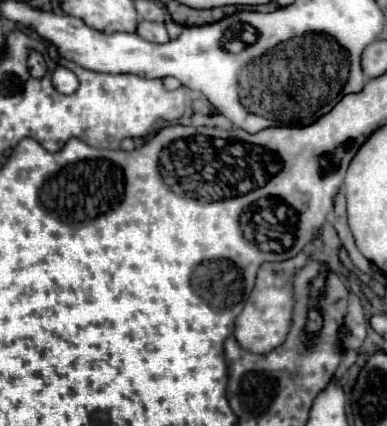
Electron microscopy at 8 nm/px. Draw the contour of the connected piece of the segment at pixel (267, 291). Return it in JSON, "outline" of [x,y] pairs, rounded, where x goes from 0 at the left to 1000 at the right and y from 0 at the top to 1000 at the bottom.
{"outline":[[[778,589],[767,603],[752,603],[747,613],[721,613],[721,617],[685,617],[674,622],[664,641],[664,664],[649,688],[649,697],[633,711],[633,725],[607,754],[607,791],[643,819],[649,829],[695,829],[711,815],[721,815],[747,772],[752,772],[752,744],[757,744],[757,650],[762,641],[793,617],[793,599]]]}

